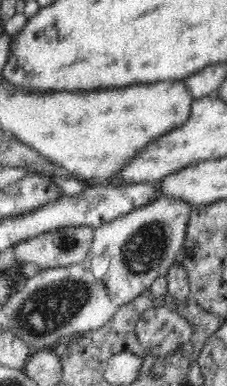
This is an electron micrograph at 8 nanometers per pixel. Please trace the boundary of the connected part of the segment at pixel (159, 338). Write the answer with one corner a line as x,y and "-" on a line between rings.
153,306
141,313
136,324
136,338
149,352
165,356
173,354
194,333
192,323
167,306

